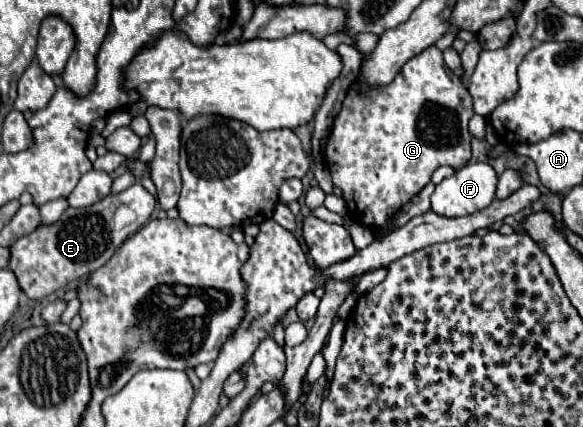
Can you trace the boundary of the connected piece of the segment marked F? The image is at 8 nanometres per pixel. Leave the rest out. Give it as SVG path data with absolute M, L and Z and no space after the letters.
M468 163L462 169L458 169L452 177L436 185L436 191L432 193L432 211L444 217L464 217L474 211L480 211L488 207L488 203L492 203L496 183L498 175L490 163Z

